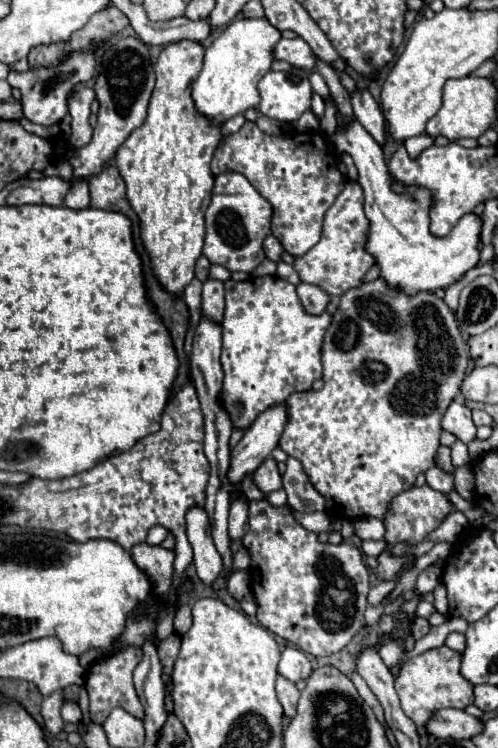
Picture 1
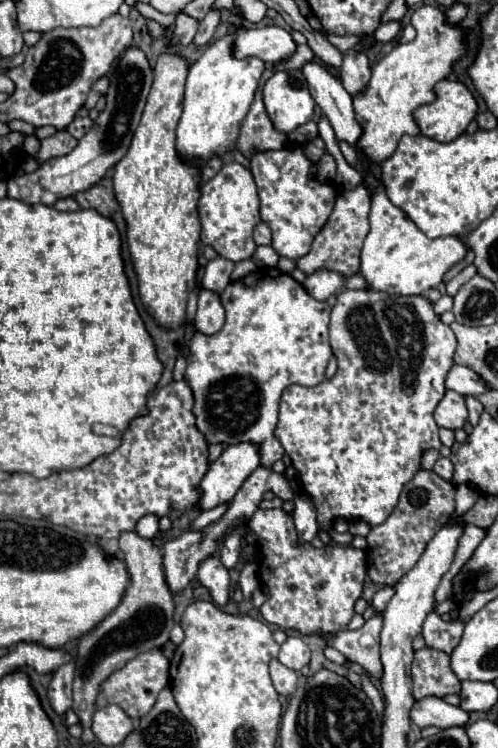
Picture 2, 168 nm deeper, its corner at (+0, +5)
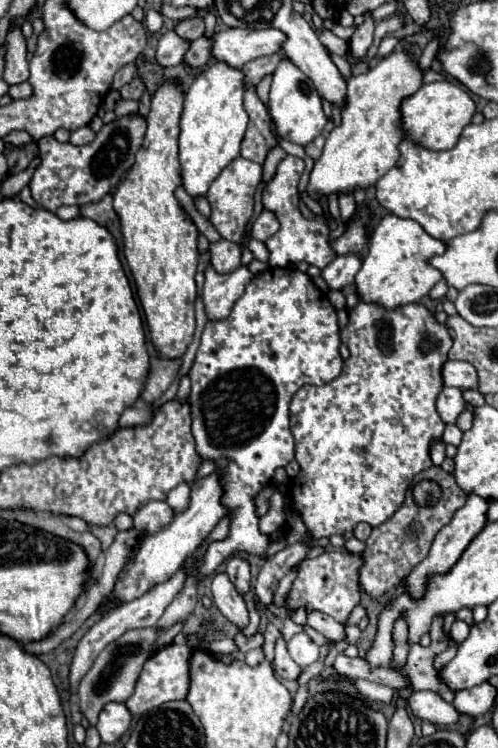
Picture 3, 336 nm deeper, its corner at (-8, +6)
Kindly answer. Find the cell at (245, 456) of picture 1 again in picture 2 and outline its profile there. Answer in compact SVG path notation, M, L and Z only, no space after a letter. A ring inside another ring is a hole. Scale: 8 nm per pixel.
M253 443L229 445L221 457L213 461L199 483L201 495L197 507L201 511L229 503L243 481L259 467L259 449Z

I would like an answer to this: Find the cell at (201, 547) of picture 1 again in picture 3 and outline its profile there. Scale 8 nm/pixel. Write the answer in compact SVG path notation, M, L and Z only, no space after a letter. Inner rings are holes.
M219 572L219 574L213 576L211 592L213 592L213 602L217 604L221 614L229 622L237 624L239 628L245 628L247 622L249 622L245 602L243 602L241 594L237 592L237 588L233 586L233 582L229 580L229 576L225 572Z

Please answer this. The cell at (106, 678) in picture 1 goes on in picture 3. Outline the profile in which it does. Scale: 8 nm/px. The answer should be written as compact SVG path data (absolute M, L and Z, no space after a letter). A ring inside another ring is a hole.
M169 644L169 646L161 648L161 650L157 650L155 656L147 658L147 662L145 662L145 666L141 670L141 676L137 680L135 692L125 700L125 706L129 708L129 712L133 716L143 716L149 710L161 706L163 702L183 700L187 690L189 690L189 656L191 656L189 646Z

